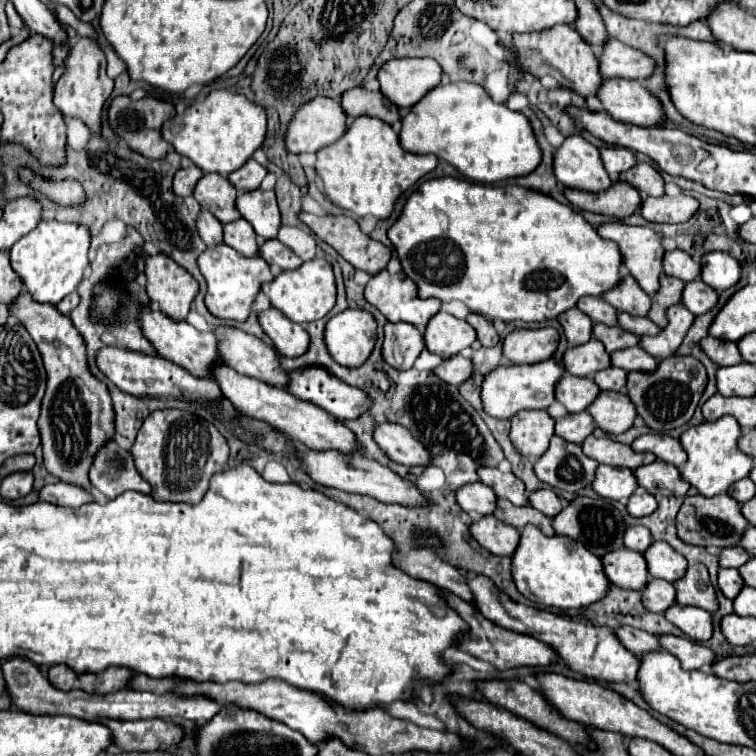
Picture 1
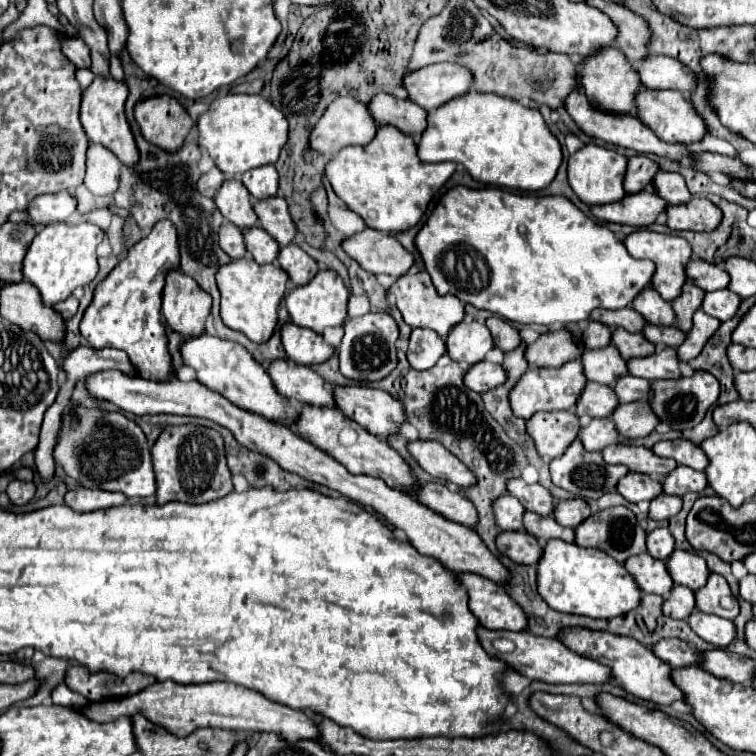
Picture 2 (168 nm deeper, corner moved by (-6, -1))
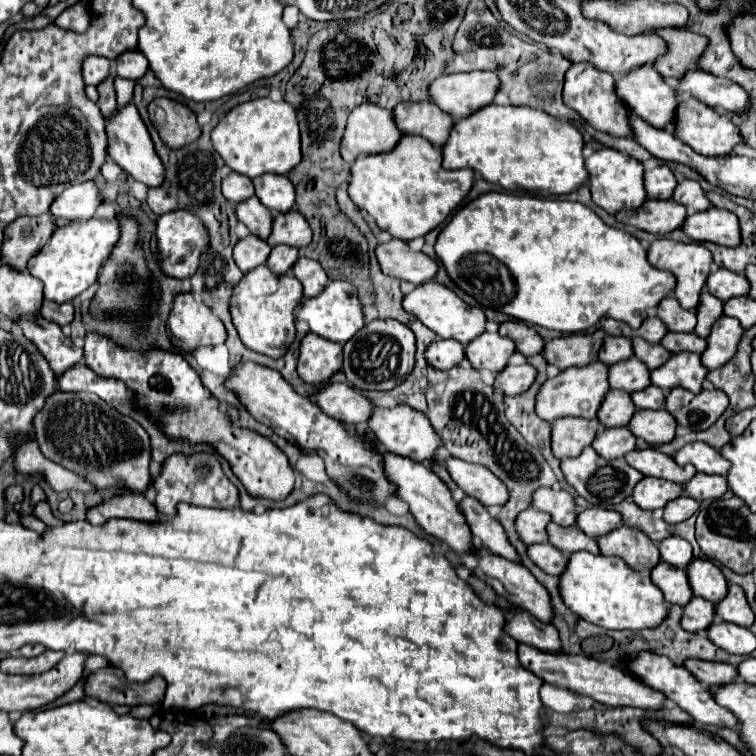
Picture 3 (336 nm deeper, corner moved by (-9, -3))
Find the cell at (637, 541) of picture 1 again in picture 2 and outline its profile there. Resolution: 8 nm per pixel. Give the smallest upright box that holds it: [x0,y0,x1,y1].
[647,528,675,560]

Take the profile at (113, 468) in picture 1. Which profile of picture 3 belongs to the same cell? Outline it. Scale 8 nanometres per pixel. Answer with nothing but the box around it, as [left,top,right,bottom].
[34,392,150,494]

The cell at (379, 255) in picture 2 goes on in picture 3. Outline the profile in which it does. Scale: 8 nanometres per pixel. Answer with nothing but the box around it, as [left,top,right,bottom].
[376,240,438,284]

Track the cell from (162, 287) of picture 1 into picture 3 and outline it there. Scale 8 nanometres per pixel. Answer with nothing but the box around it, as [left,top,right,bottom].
[168,292,226,350]

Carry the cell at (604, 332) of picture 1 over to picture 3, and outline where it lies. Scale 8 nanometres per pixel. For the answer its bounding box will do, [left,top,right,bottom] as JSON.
[632,338,670,370]

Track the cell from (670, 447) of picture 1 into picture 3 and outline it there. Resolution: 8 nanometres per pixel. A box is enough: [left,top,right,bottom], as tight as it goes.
[672,442,730,476]

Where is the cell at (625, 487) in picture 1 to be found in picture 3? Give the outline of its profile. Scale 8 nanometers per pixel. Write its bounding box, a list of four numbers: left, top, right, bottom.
[632,478,682,510]

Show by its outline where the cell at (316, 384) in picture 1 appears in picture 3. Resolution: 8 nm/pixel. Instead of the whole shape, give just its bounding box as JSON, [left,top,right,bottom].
[368,402,442,460]

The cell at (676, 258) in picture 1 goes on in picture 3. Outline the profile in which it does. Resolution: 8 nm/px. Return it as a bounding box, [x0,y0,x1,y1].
[706,268,750,300]

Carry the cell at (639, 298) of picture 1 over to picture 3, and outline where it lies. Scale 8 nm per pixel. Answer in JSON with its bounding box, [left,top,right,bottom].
[656,298,696,332]

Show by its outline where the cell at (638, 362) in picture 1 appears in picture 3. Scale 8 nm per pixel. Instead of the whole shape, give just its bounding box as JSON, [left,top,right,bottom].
[650,352,708,394]

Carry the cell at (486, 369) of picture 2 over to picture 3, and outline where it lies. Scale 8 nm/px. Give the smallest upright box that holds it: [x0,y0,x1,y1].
[494,362,536,396]

